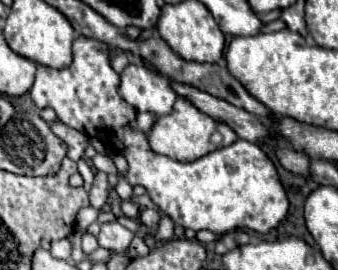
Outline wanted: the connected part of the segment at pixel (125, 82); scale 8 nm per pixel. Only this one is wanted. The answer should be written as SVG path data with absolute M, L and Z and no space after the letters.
M129 64L121 74L119 94L137 112L151 112L153 116L165 116L173 110L177 94L165 78L147 70L145 66Z

